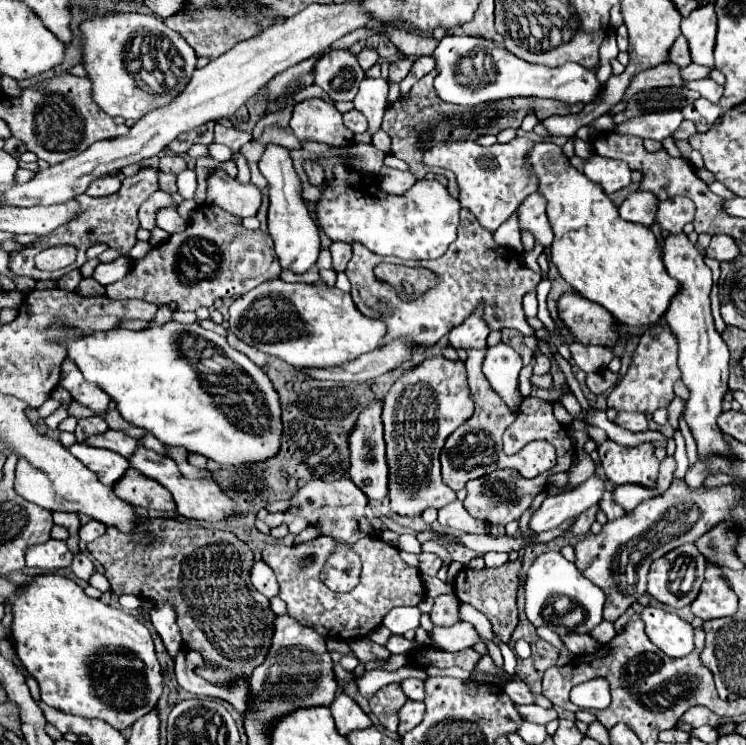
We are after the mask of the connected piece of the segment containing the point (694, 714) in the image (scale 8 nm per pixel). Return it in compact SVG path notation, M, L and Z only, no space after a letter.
M691 707L689 711L685 711L679 719L681 723L689 725L689 727L701 727L701 725L711 725L711 727L719 727L721 723L725 723L723 717L711 713L709 709L703 707Z

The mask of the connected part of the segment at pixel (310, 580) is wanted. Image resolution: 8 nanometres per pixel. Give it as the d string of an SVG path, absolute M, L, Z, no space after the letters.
M321 535L309 543L293 543L289 547L279 541L263 545L261 557L273 569L279 581L279 597L287 603L287 613L301 625L315 629L323 637L351 641L365 637L375 627L379 627L389 609L399 605L419 605L419 601L425 597L425 587L417 569L409 567L401 559L397 547L387 545L375 535L351 543L351 549L359 555L363 563L357 587L349 593L335 593L327 589L319 573L323 571L327 559L335 553L337 547L339 541L329 535Z

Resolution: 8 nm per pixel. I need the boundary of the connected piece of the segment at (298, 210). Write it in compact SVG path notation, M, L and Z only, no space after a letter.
M269 143L259 159L259 171L267 179L269 185L269 215L267 215L267 227L269 235L275 243L275 253L283 269L289 269L297 275L307 273L319 259L321 241L319 241L319 227L311 219L309 207L301 193L301 179L293 167L291 151Z

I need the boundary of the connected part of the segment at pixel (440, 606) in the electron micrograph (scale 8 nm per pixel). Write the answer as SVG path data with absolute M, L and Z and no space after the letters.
M451 595L435 597L435 605L431 611L431 621L435 625L455 625L459 621L459 601Z

